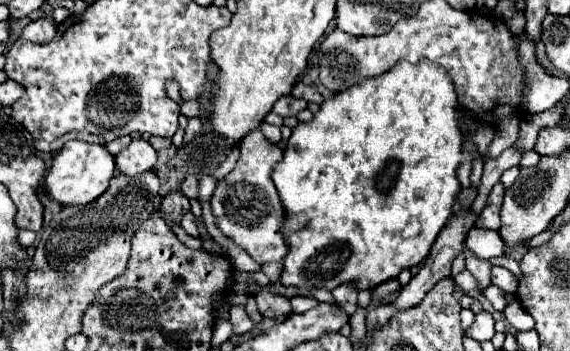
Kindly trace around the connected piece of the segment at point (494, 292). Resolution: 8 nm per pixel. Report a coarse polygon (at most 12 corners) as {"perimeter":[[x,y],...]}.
{"perimeter":[[496,285],[484,291],[484,297],[496,311],[506,309],[506,291]]}

